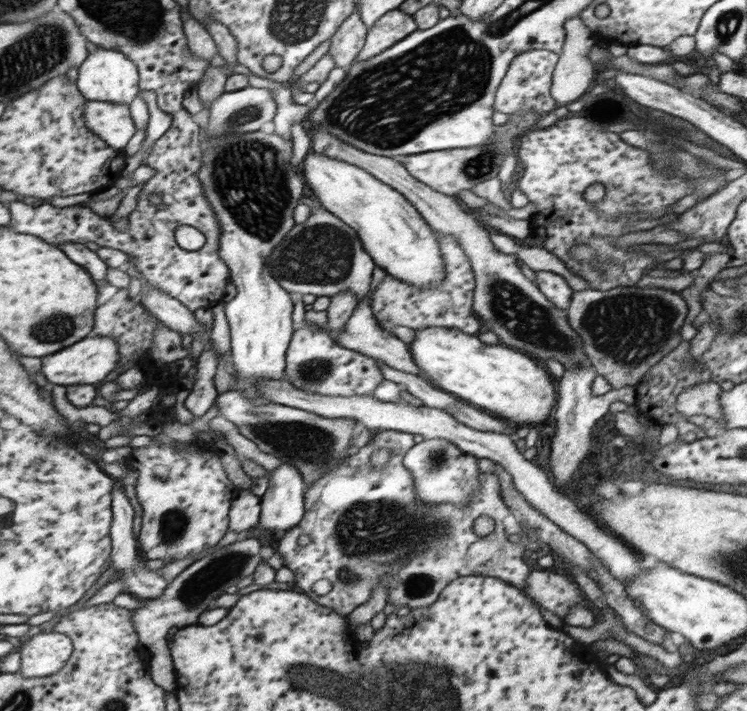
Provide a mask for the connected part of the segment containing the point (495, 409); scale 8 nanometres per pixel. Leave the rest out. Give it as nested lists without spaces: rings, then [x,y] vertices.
[[[431,327],[418,331],[409,348],[416,365],[432,384],[462,402],[505,421],[518,426],[541,426],[556,406],[554,379],[547,367],[532,355],[516,352],[510,346],[486,346],[476,336],[465,334],[464,331]]]

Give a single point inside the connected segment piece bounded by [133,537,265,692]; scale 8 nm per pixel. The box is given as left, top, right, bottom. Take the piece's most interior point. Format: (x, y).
(188, 597)

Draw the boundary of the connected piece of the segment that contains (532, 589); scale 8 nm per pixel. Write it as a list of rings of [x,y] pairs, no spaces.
[[[536,567],[527,580],[527,596],[541,608],[558,615],[562,620],[572,604],[580,604],[582,596],[578,586],[558,573]]]

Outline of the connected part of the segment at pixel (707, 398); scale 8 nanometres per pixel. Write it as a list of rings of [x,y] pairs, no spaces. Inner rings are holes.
[[[704,382],[696,384],[678,395],[676,410],[682,416],[694,416],[704,414],[710,420],[715,420],[719,426],[726,426],[724,422],[724,412],[720,405],[721,386],[716,382]]]

